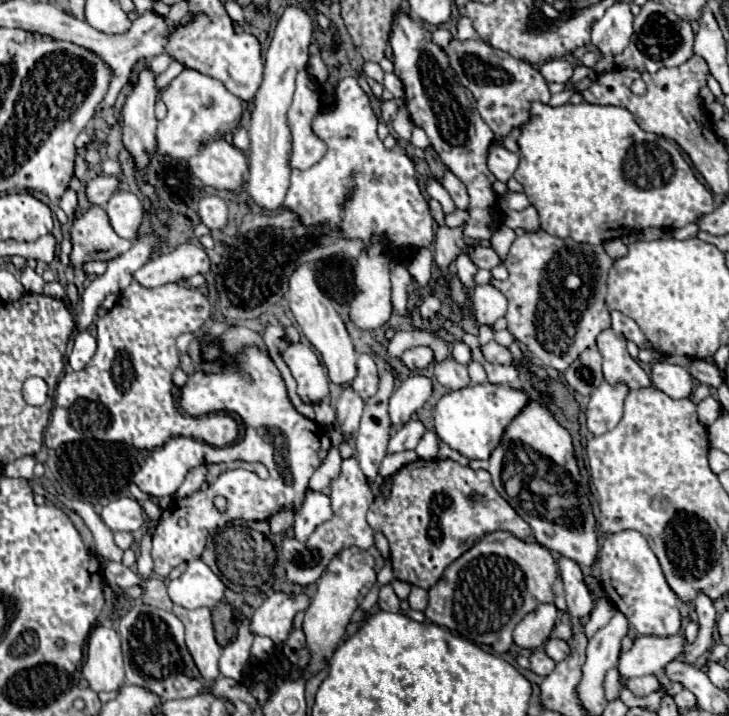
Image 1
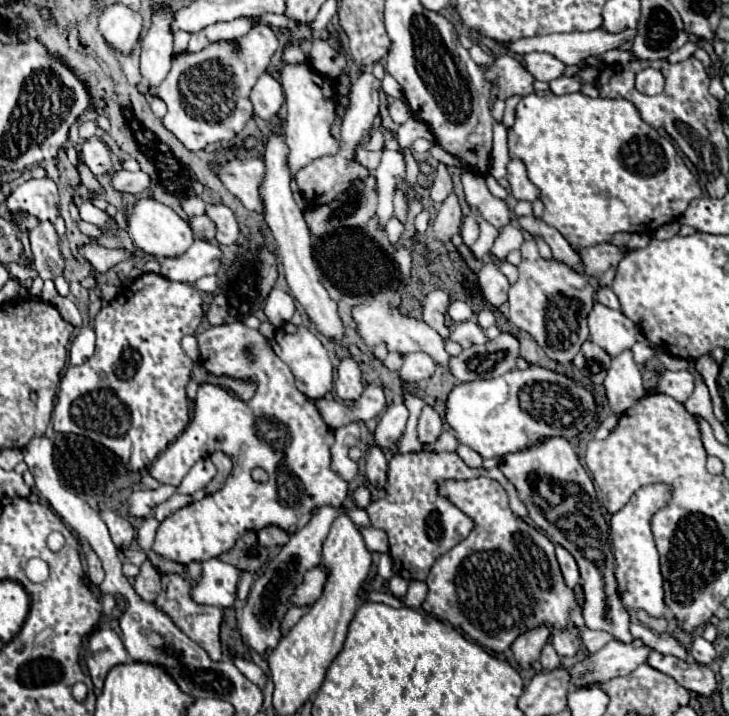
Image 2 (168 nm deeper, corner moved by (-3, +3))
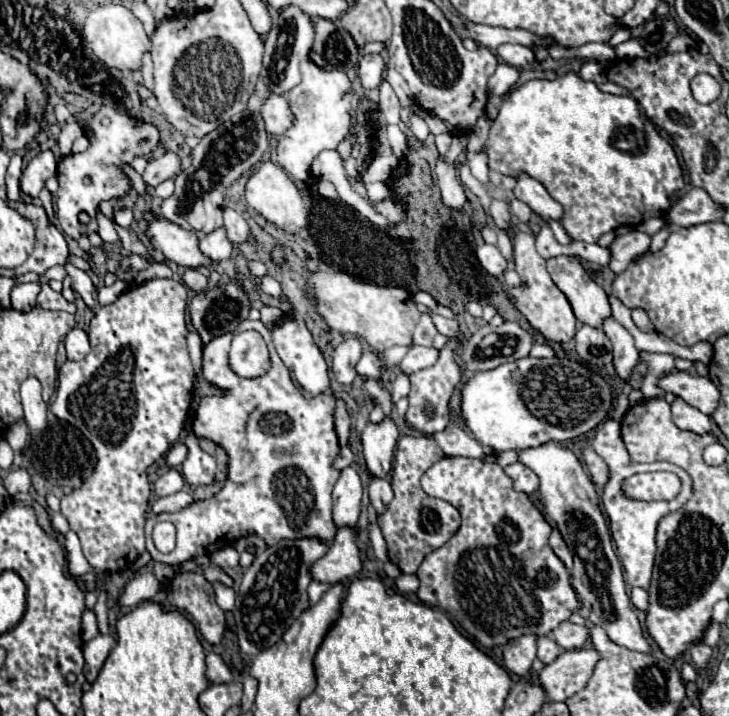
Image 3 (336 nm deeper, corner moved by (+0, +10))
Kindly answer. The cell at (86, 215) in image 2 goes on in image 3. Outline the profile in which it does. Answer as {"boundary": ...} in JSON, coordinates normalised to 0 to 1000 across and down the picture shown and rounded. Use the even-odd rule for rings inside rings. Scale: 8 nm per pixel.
{"boundary":[[[134,299],[134,327],[148,341],[159,341],[162,338],[162,327],[159,327],[156,310],[151,304],[145,304],[143,299]]]}

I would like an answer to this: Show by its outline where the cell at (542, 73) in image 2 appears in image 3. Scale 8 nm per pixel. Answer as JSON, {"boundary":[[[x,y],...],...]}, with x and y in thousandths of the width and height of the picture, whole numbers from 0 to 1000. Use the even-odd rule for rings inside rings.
{"boundary":[[[689,61],[680,67],[680,75],[705,95],[724,95],[733,87],[733,73],[713,61]]]}

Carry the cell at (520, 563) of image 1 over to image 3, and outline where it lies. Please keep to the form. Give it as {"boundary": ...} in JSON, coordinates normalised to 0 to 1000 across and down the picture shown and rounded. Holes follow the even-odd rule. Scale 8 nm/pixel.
{"boundary":[[[610,637],[582,661],[579,684],[587,693],[617,701],[623,709],[628,709],[634,721],[628,743],[606,765],[582,777],[571,799],[571,804],[576,807],[573,835],[582,844],[612,852],[645,888],[650,888],[667,905],[691,902],[697,894],[719,885],[749,888],[768,869],[782,863],[782,858],[793,849],[793,835],[782,816],[779,793],[752,763],[752,749],[757,737],[746,726],[743,715],[730,704],[727,693],[705,684],[700,665],[694,665],[694,659],[680,645]]]}

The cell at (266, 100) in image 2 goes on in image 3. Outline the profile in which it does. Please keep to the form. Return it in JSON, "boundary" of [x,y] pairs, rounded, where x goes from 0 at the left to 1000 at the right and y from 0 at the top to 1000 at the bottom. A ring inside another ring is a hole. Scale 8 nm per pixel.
{"boundary":[[[370,134],[359,148],[359,165],[373,190],[387,190],[398,176],[403,176],[403,159],[390,134]]]}

